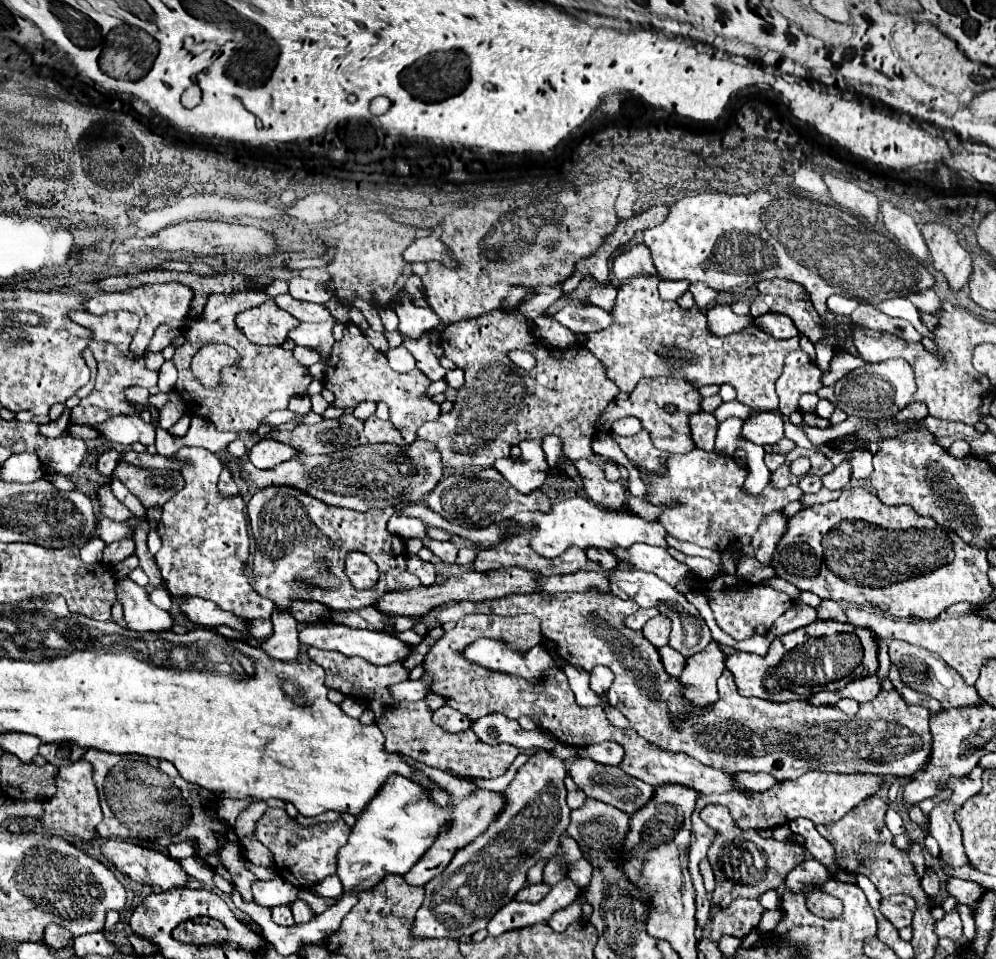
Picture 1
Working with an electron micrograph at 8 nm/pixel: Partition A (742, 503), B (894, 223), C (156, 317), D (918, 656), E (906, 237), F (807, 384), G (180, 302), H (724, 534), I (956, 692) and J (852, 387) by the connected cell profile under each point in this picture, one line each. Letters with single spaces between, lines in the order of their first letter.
A H
B E
C G
D I
F
J

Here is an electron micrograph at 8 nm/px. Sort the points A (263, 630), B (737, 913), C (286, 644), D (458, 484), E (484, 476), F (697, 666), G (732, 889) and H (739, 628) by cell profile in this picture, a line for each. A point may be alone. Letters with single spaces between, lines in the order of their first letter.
A
B
C
D E
F
G
H

